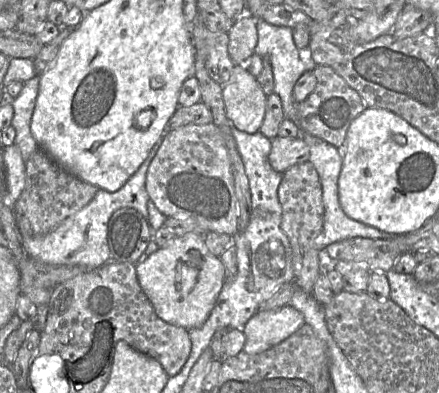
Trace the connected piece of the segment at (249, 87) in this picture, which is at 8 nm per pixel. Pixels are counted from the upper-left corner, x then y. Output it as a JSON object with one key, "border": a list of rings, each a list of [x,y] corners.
{"border":[[[235,65],[222,89],[225,113],[238,130],[254,134],[262,125],[267,96],[246,65]]]}

